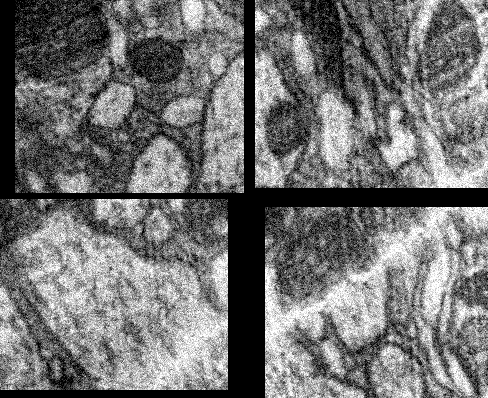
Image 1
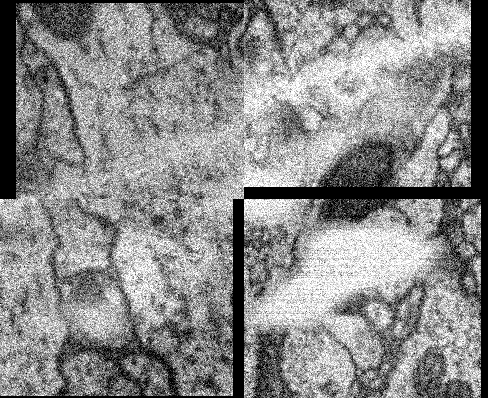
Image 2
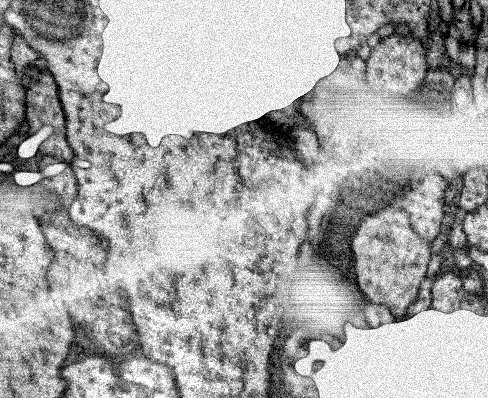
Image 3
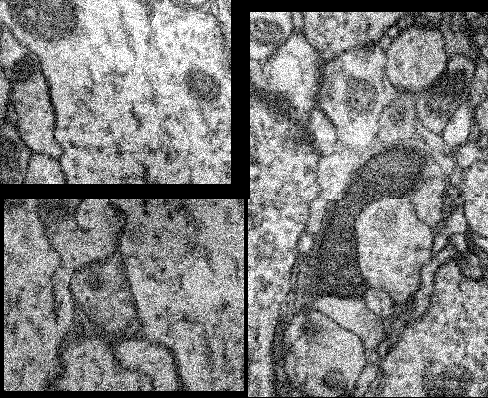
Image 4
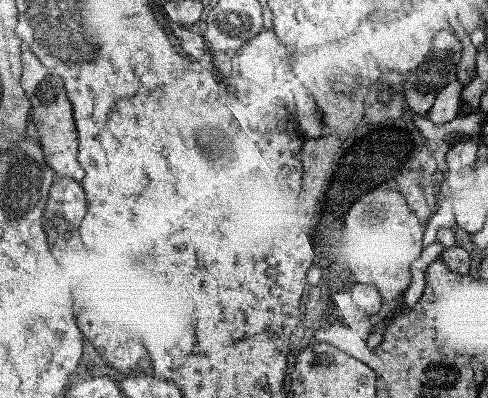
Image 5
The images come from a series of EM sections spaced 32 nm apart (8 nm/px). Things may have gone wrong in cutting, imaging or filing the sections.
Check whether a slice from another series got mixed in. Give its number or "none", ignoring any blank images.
1

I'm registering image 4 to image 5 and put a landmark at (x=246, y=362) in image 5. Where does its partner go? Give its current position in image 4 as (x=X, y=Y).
(x=237, y=325)

